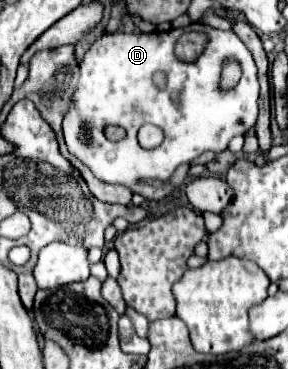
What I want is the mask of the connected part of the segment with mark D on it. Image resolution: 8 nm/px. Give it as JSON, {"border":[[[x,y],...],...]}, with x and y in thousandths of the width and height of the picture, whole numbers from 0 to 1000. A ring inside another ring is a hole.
{"border":[[[663,65],[656,76],[601,76],[587,87],[365,92],[316,119],[274,184],[274,228],[247,260],[240,298],[219,325],[233,401],[344,488],[420,499],[462,526],[490,526],[503,542],[580,537],[601,520],[594,477],[615,450],[677,434],[719,407],[774,412],[809,369],[851,369],[851,358],[892,325],[892,179],[872,141],[809,81],[774,87],[705,65]],[[663,81],[712,87],[726,98],[726,119],[677,168],[642,173],[608,157],[601,125],[628,92]],[[781,163],[823,163],[837,179],[837,217],[795,244],[760,238],[760,201],[774,195]],[[538,195],[573,201],[573,238],[545,238],[531,228]],[[510,331],[573,358],[566,390],[538,407],[497,407],[476,385],[476,352]],[[378,336],[441,352],[420,390],[385,390],[365,374],[358,352]],[[490,482],[559,488],[566,504],[490,504]]]}

